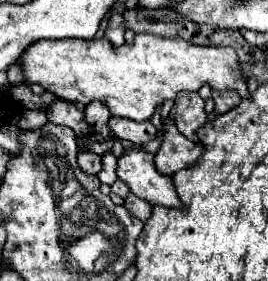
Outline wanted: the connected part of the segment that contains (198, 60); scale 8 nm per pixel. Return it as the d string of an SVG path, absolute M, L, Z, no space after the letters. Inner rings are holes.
M136 34L132 42L122 46L112 46L106 38L94 40L36 40L30 44L20 60L18 66L24 72L26 84L42 84L48 92L70 100L88 104L92 100L100 100L112 116L130 118L134 122L150 120L156 106L164 100L174 100L180 90L198 91L202 84L210 84L216 90L232 88L240 96L248 96L248 88L242 78L242 70L238 66L238 56L232 48L210 48L210 46L196 46L182 38L162 38L154 34Z

